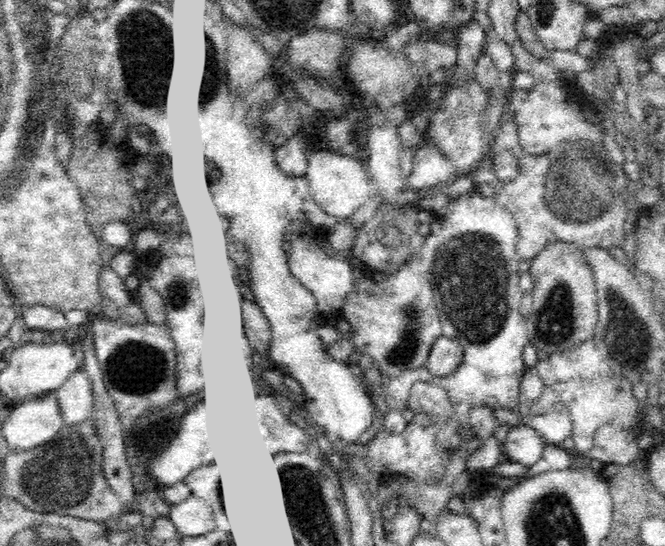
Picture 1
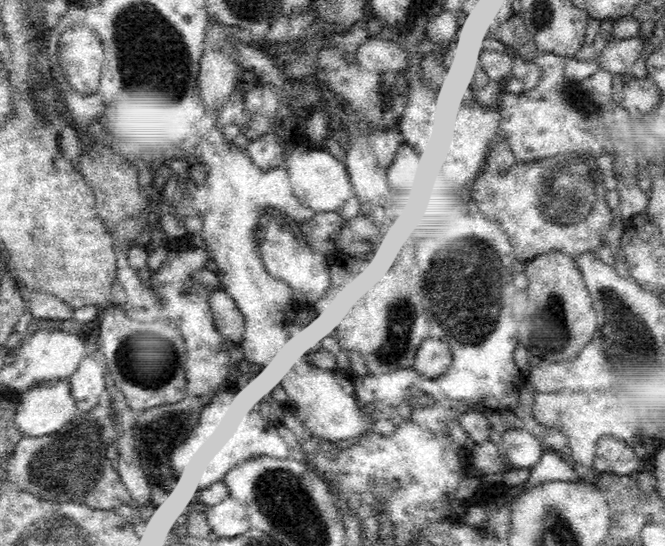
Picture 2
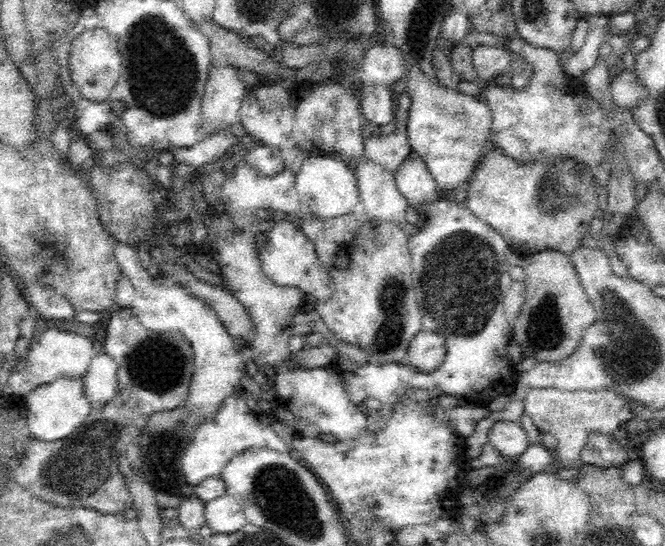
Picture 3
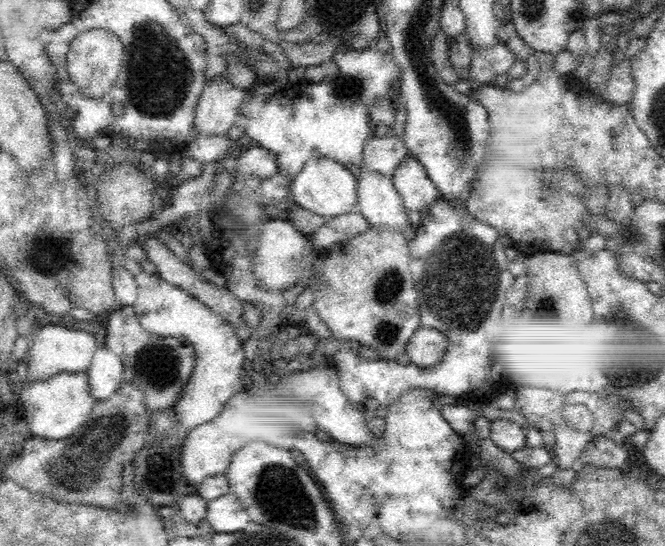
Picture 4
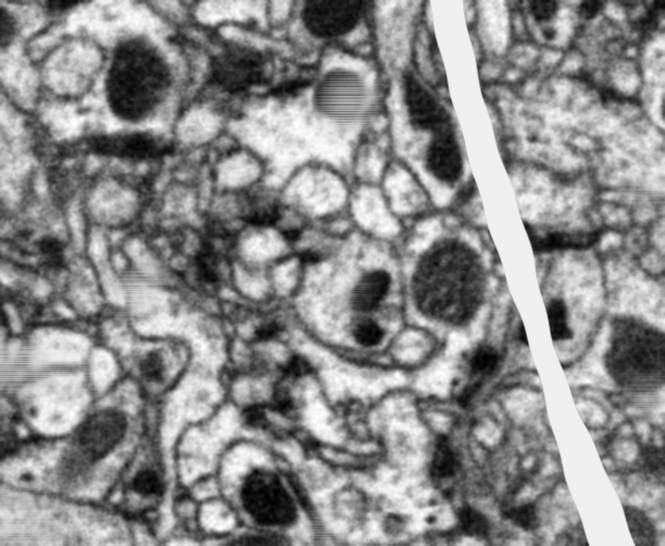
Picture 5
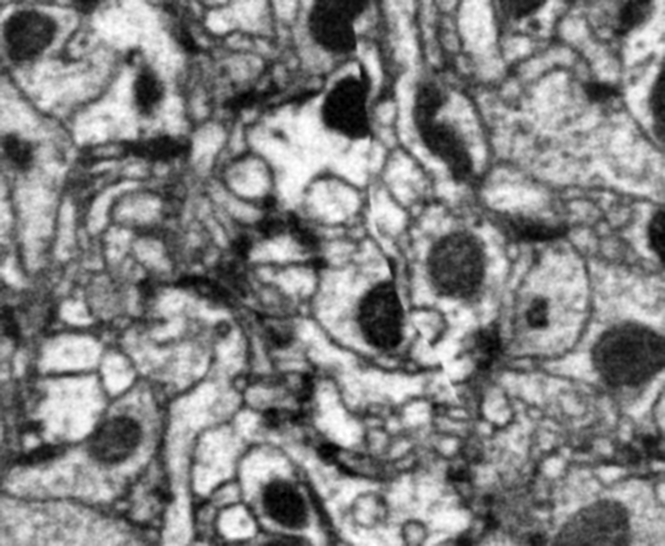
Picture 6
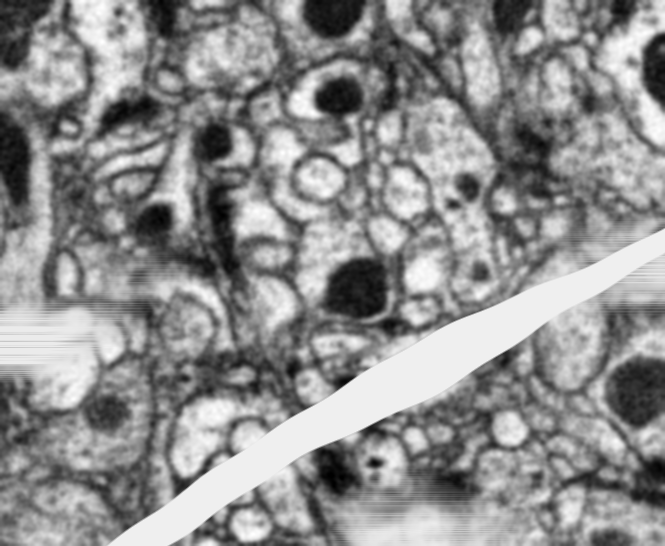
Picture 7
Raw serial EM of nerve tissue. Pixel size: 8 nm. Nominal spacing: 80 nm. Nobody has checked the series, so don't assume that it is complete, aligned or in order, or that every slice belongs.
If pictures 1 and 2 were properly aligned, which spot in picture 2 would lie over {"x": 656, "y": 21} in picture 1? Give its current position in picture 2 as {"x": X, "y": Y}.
{"x": 657, "y": 25}

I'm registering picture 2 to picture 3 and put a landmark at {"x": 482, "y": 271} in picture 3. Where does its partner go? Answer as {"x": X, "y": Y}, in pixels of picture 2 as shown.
{"x": 488, "y": 274}

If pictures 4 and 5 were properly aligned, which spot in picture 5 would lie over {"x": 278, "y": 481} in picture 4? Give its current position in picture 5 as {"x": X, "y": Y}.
{"x": 263, "y": 486}

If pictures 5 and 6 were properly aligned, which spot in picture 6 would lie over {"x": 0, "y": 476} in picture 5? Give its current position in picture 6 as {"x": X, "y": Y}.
{"x": 9, "y": 487}

